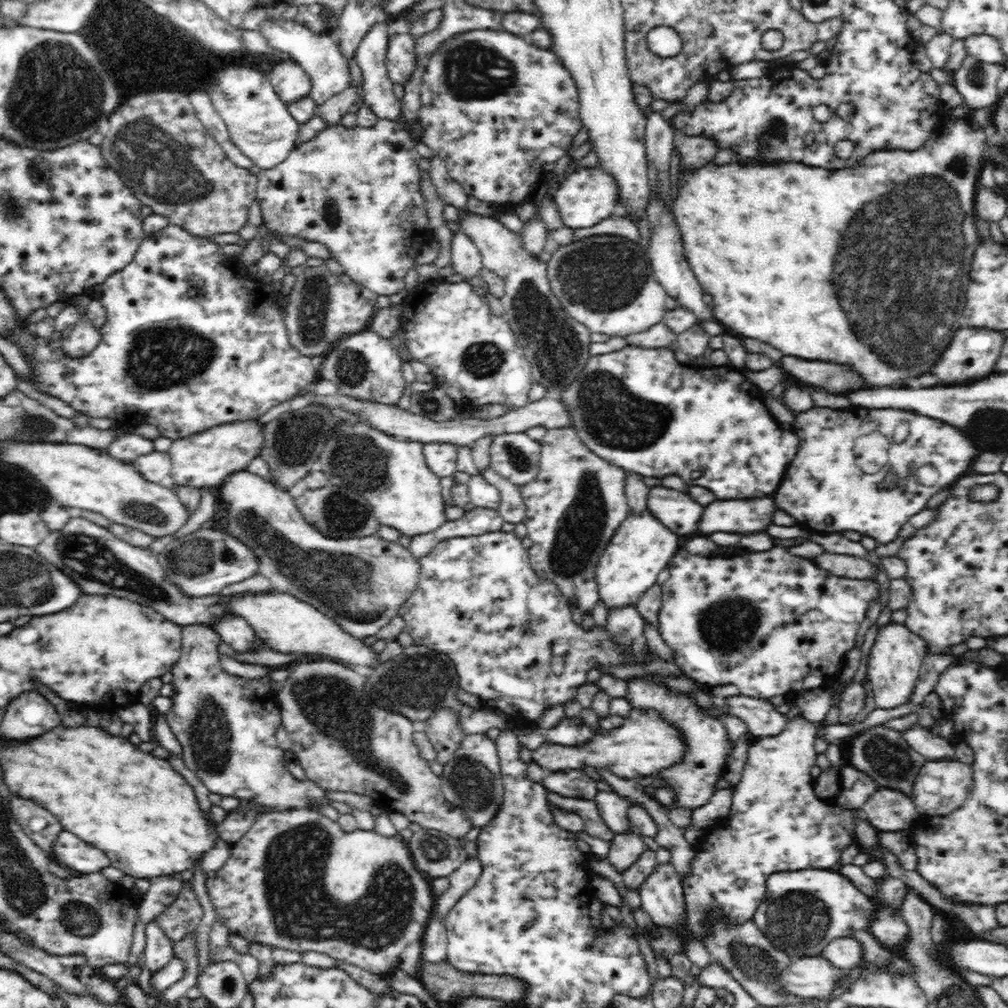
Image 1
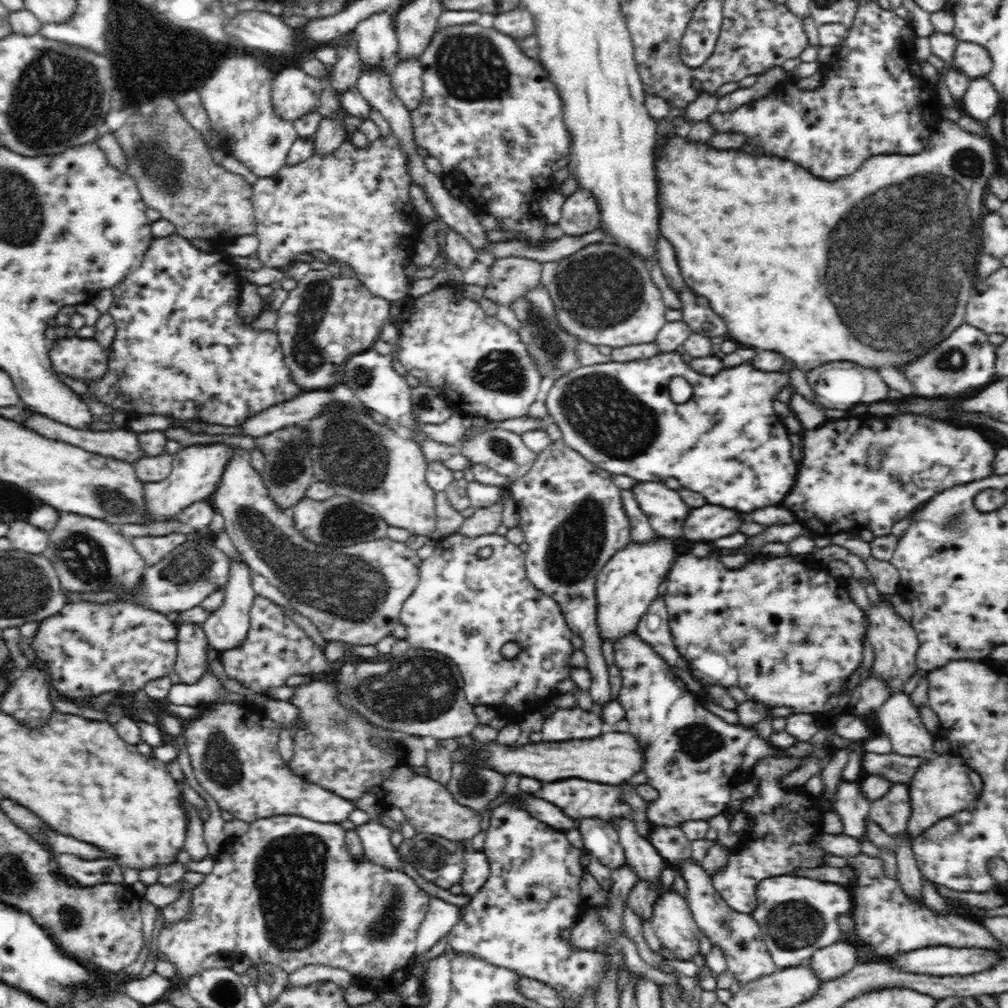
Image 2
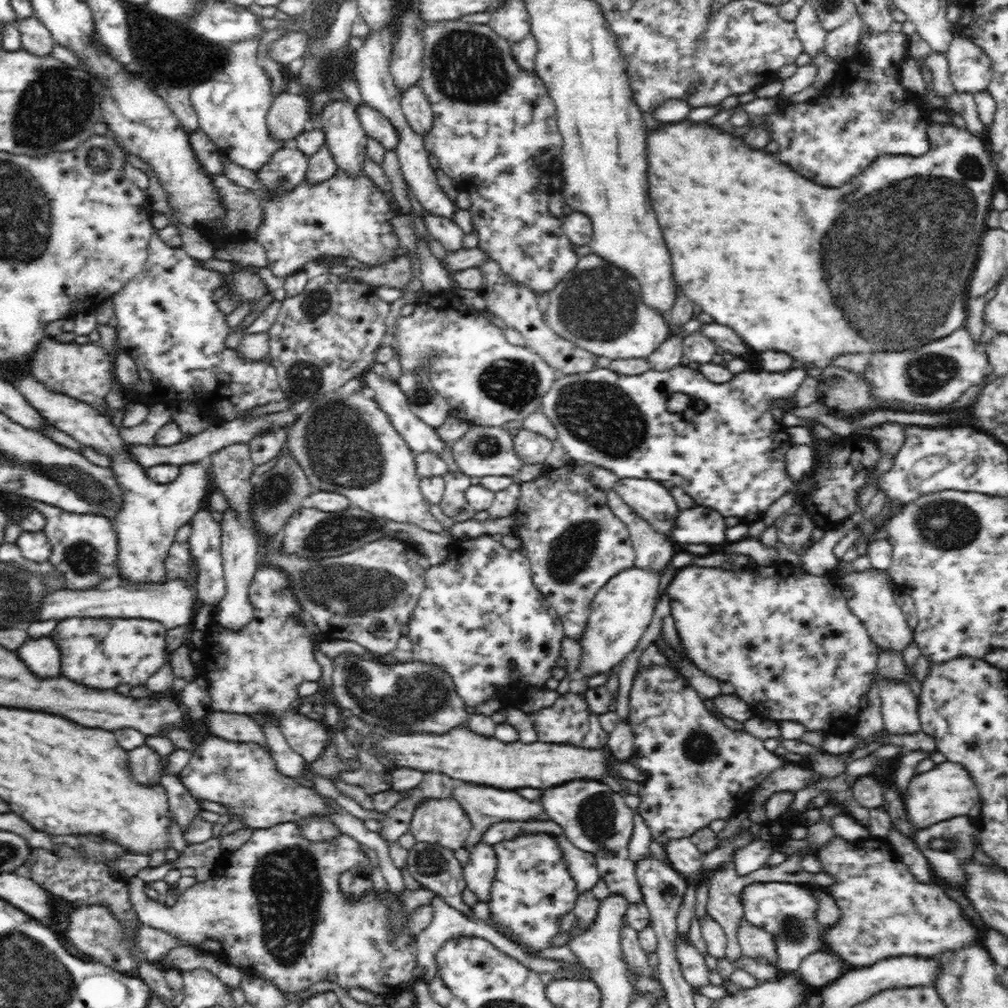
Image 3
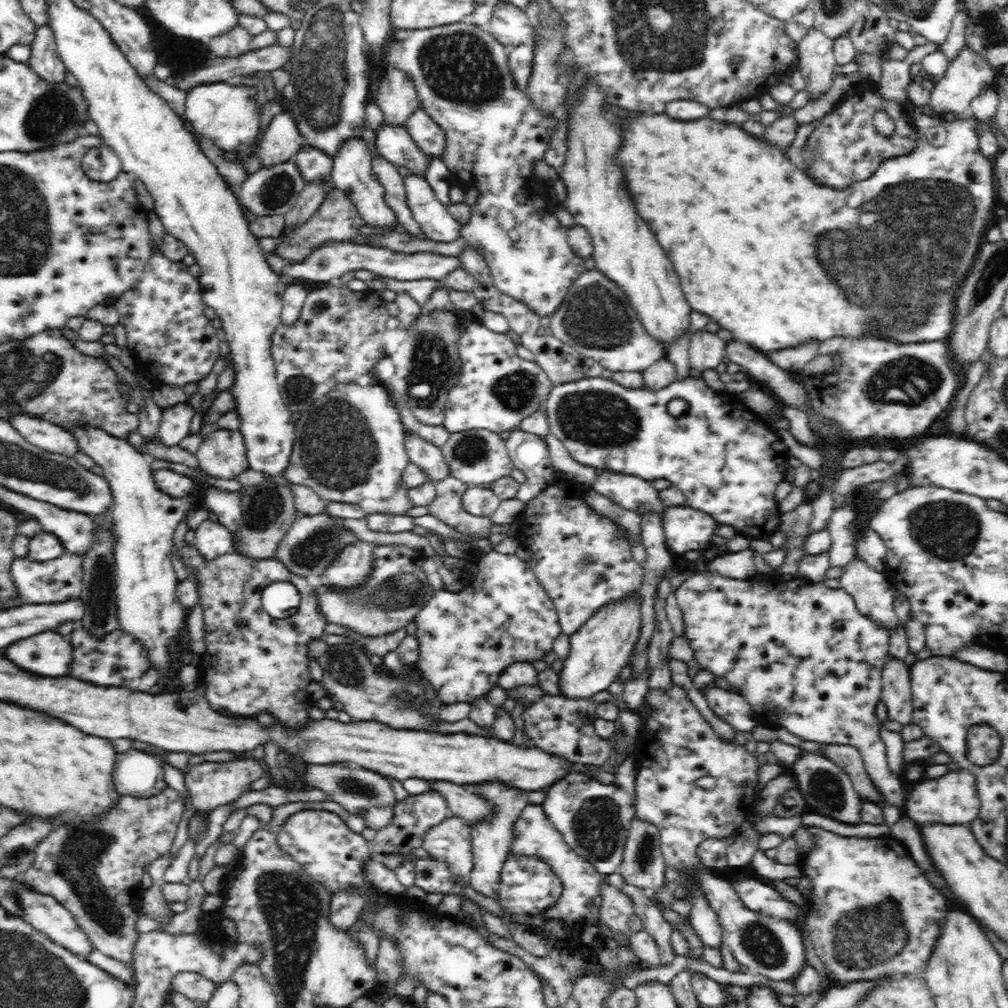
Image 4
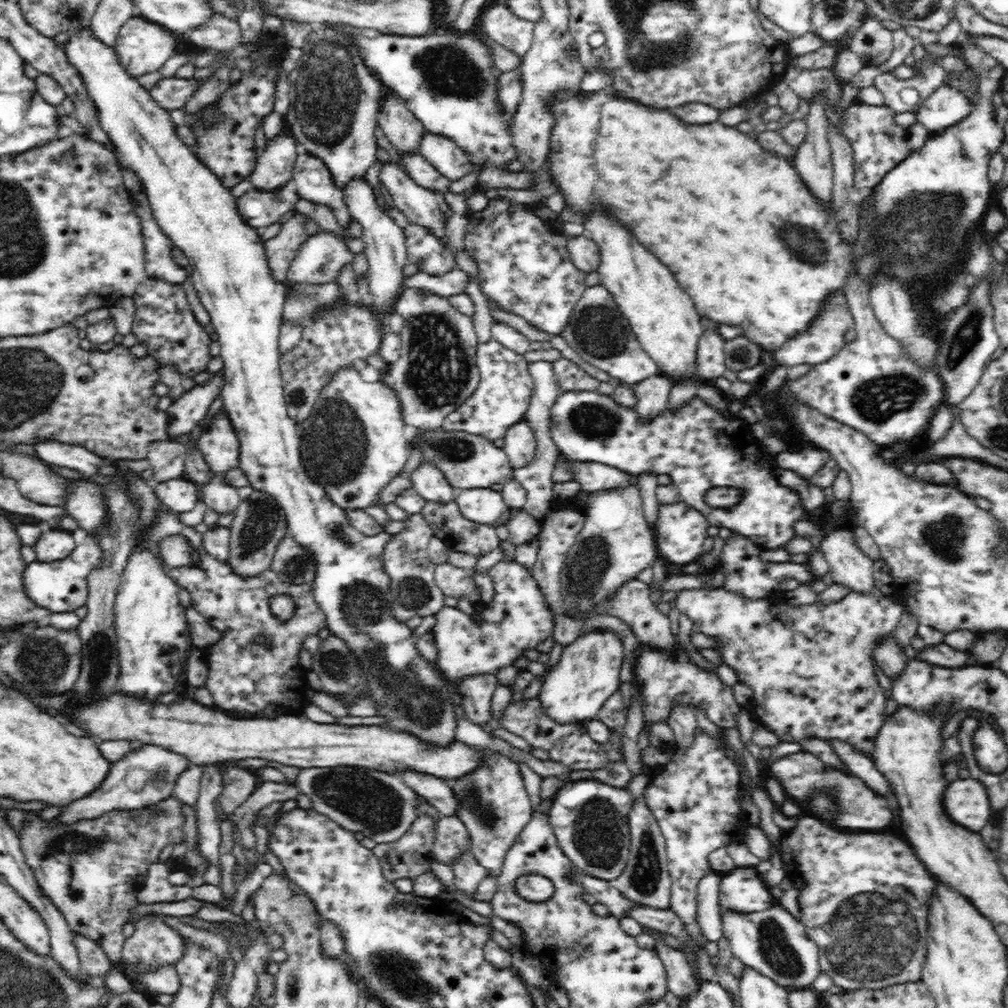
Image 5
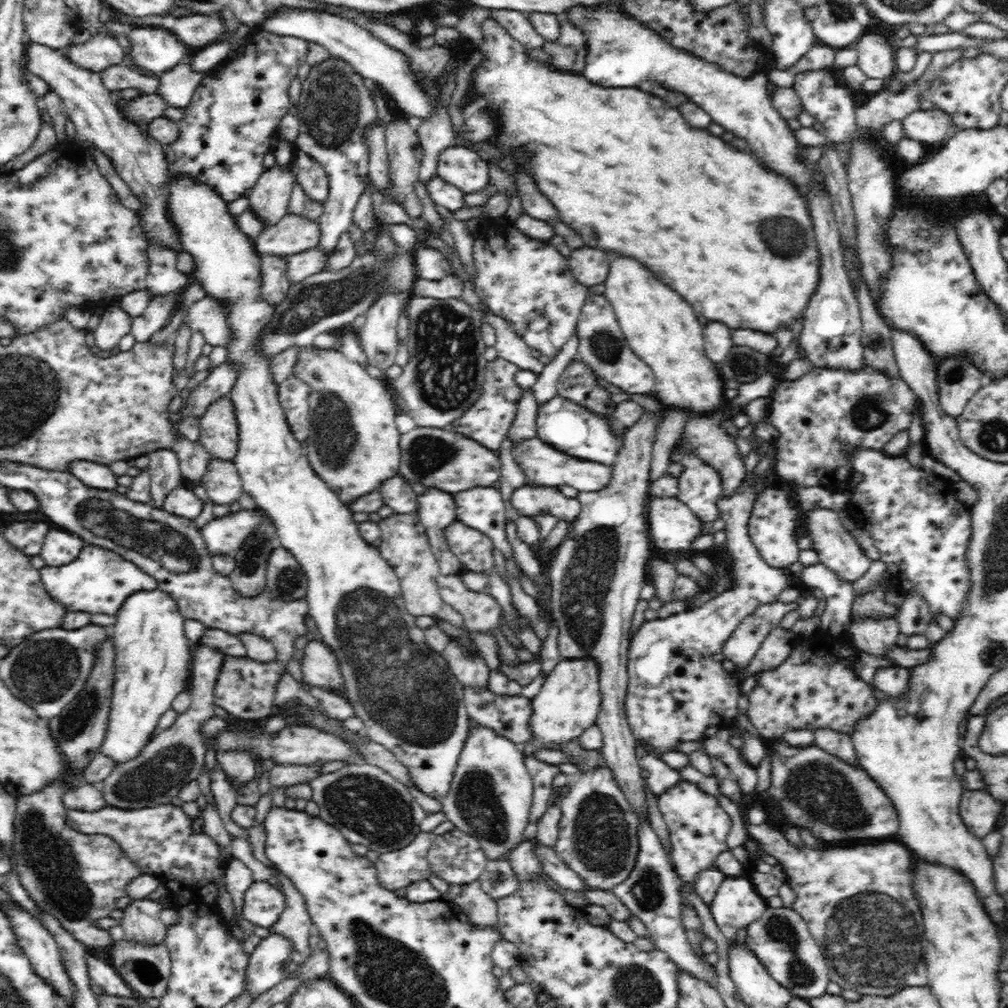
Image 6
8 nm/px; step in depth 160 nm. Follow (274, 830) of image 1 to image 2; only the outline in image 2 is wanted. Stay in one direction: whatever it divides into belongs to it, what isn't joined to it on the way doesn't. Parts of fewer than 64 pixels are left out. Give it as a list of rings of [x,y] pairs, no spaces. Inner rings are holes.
[[[280,815],[260,817],[258,820],[248,824],[246,834],[232,840],[228,844],[228,848],[221,850],[214,857],[212,871],[204,877],[202,884],[192,888],[186,916],[182,920],[178,920],[178,922],[164,922],[160,934],[158,934],[158,950],[169,956],[170,961],[172,961],[176,968],[180,982],[186,982],[186,980],[192,979],[192,976],[202,973],[204,970],[202,962],[210,954],[216,953],[228,954],[234,960],[248,957],[253,965],[256,966],[268,963],[280,967],[288,976],[297,969],[308,965],[322,965],[334,969],[342,969],[348,971],[357,983],[376,991],[381,991],[384,988],[388,990],[388,984],[392,986],[392,984],[398,984],[409,978],[411,976],[411,967],[414,964],[418,929],[425,919],[429,908],[430,900],[428,900],[428,894],[414,882],[414,879],[408,878],[402,872],[390,871],[372,862],[354,864],[345,843],[345,832],[346,830],[341,824],[320,823],[320,821],[303,816]]]

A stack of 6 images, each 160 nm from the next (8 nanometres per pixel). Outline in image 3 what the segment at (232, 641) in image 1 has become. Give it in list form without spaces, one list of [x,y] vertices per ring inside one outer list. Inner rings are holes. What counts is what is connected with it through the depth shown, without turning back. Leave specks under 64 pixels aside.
[[[236,511],[223,513],[221,525],[221,556],[223,559],[223,575],[225,578],[226,594],[216,605],[215,619],[218,625],[226,629],[240,629],[253,622],[253,608],[248,598],[248,586],[252,582],[252,576],[256,572],[259,555],[258,542],[254,531],[244,527],[240,521],[240,515]]]

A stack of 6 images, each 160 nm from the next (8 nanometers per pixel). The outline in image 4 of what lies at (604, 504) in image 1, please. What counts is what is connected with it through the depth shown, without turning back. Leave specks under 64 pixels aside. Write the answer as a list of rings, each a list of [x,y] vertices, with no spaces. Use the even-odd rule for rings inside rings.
[[[568,479],[565,488],[550,484],[534,500],[526,503],[522,546],[528,546],[532,558],[527,564],[544,587],[557,610],[564,635],[574,635],[604,604],[628,600],[639,592],[643,567],[632,557],[631,546],[618,536],[617,526],[608,517],[587,506],[583,488]],[[585,557],[594,564],[587,566]]]

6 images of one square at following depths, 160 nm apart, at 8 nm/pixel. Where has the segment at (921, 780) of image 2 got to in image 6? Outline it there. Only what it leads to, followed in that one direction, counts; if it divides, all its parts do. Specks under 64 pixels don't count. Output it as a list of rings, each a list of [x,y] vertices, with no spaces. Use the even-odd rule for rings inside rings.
[[[963,791],[959,804],[959,813],[967,826],[967,829],[978,838],[984,838],[996,828],[996,820],[1002,814],[1002,804],[996,804],[996,800],[984,791]]]

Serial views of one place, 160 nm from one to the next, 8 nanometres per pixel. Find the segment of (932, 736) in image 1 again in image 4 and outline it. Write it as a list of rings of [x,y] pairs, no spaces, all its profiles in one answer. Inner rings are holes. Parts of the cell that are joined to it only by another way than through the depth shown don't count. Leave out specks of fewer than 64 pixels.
[[[889,656],[882,668],[881,681],[881,702],[886,704],[887,716],[903,725],[912,723],[913,706],[908,665],[903,660]]]

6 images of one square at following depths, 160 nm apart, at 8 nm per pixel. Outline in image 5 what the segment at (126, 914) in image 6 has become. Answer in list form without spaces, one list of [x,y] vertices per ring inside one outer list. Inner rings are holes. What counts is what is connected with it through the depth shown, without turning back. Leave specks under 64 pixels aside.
[[[157,915],[144,917],[135,923],[135,931],[131,937],[126,938],[121,953],[123,965],[174,966],[184,954],[184,945],[178,931],[166,924],[162,916]]]

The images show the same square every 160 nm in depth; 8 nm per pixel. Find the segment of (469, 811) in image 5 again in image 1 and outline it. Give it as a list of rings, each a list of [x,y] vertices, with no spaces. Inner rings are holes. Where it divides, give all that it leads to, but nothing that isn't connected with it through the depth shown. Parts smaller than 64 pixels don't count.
[[[467,857],[466,860],[447,877],[450,888],[436,897],[434,914],[444,922],[448,911],[476,884],[481,875],[480,859]]]

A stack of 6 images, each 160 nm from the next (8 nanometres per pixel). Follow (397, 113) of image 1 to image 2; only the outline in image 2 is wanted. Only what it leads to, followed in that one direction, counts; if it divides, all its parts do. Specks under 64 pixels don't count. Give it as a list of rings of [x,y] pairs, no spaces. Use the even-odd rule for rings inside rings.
[[[388,12],[372,14],[356,27],[358,54],[364,65],[386,67],[397,52],[394,15]]]

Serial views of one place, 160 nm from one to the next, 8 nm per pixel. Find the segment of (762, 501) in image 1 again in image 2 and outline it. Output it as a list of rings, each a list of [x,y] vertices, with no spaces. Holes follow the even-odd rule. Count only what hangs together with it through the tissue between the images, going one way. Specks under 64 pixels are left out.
[[[706,504],[692,510],[692,516],[688,516],[688,524],[684,524],[684,536],[688,540],[716,540],[720,536],[738,532],[740,524],[742,520],[738,512]]]

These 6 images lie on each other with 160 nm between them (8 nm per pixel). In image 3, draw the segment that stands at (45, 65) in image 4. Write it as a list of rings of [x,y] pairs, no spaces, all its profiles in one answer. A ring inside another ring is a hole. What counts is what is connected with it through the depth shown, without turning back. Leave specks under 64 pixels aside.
[[[35,17],[20,19],[17,30],[22,38],[24,50],[40,57],[52,57],[56,46],[51,33]]]

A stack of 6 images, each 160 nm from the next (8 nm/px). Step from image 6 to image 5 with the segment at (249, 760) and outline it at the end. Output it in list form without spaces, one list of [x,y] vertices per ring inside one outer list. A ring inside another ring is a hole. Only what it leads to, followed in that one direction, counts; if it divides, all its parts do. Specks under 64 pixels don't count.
[[[228,760],[222,764],[224,785],[220,794],[219,803],[226,816],[244,804],[246,799],[257,789],[256,778],[248,768],[239,767],[236,760]]]

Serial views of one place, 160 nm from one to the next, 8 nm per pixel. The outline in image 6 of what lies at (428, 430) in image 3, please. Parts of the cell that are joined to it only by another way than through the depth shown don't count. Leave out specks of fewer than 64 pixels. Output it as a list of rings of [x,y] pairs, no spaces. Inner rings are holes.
[[[426,490],[418,497],[418,513],[420,523],[425,527],[432,553],[439,563],[440,572],[444,576],[461,576],[466,568],[451,552],[445,539],[448,526],[457,521],[455,498],[442,490]]]

